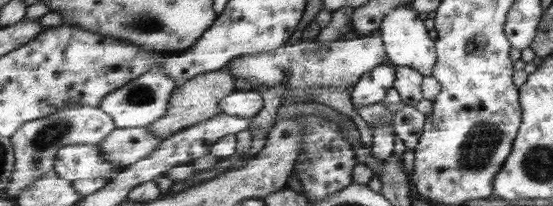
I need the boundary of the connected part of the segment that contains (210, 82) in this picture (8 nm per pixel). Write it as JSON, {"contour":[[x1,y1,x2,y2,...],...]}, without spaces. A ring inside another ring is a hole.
{"contour":[[220,70,200,74,179,82,170,96,170,103,164,115,145,128,150,129,161,141,189,125,195,125,197,122,220,115,222,113,220,101,233,91,236,91,234,77]]}

